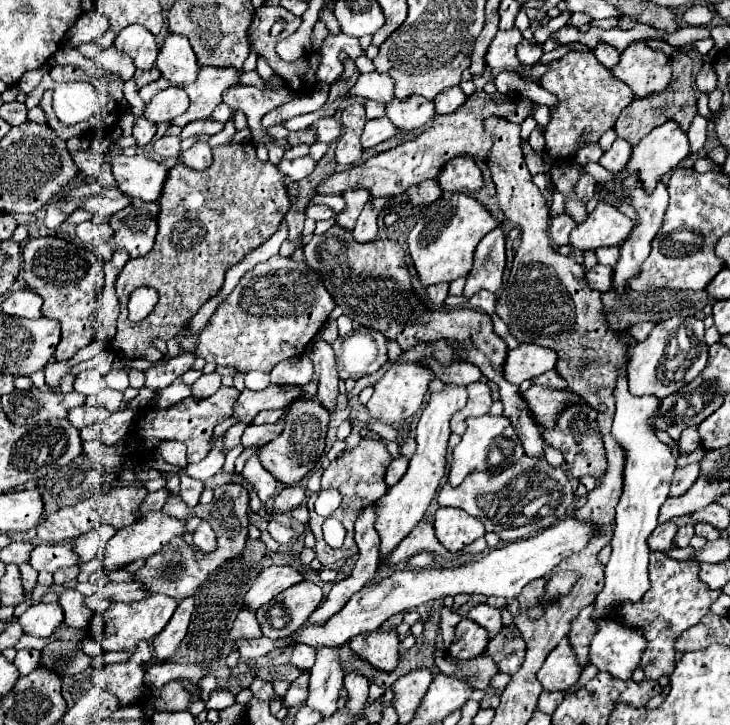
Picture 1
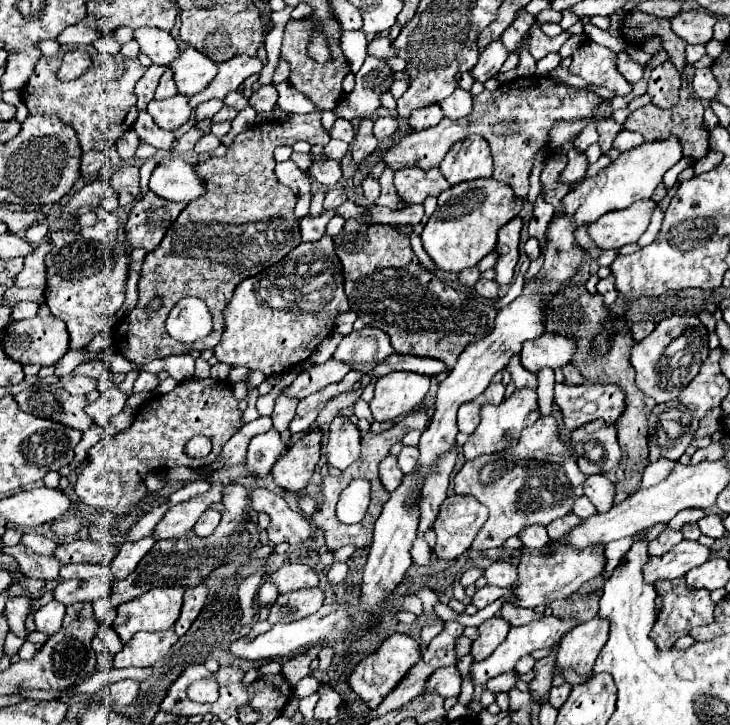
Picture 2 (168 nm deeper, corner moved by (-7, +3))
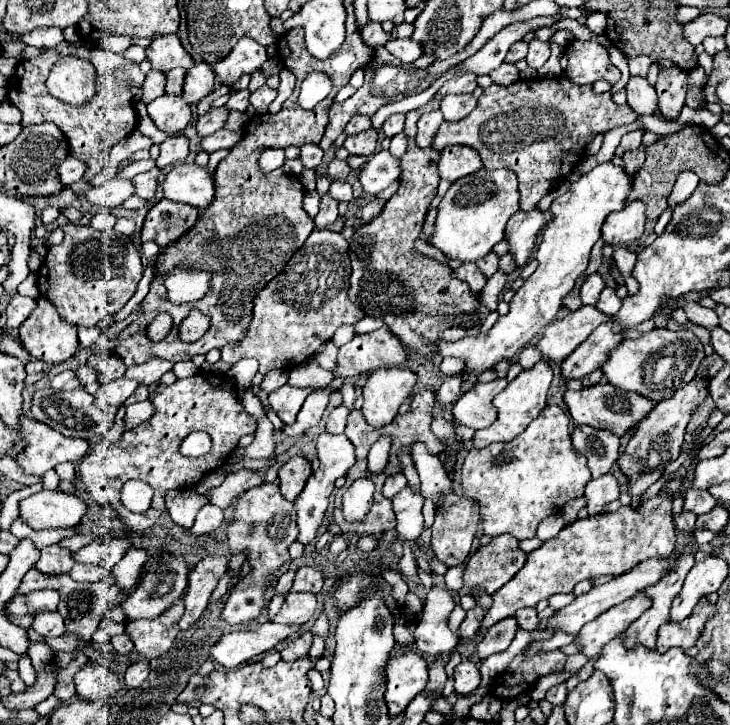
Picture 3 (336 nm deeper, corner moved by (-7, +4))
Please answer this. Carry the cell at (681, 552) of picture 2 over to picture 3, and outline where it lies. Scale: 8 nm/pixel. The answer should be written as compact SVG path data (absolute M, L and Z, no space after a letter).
M674 550L670 556L664 556L664 558L648 558L648 560L640 562L640 566L634 566L632 570L628 570L628 574L622 574L622 576L618 576L618 578L612 578L610 582L606 582L606 584L602 584L602 586L594 586L588 594L576 596L576 600L574 600L572 604L560 608L554 616L542 618L536 630L538 630L538 632L550 630L552 634L556 634L556 632L578 634L580 628L582 628L586 622L598 618L598 616L600 616L602 612L606 612L608 608L612 608L612 606L616 606L616 604L632 598L634 594L638 594L638 592L642 592L644 588L648 588L648 586L656 584L658 580L662 580L662 578L664 578L668 572L672 572L672 568L678 564L678 556L680 556L680 552Z

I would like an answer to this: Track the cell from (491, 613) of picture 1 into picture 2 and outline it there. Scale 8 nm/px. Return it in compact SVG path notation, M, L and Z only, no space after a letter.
M506 603L506 605L502 605L502 609L500 609L500 617L508 619L508 623L510 623L512 627L518 627L518 625L530 623L530 621L536 619L538 615L534 613L534 609L520 609L520 607L512 607L510 603Z

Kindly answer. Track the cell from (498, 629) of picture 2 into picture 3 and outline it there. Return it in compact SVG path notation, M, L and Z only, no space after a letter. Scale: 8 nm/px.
M514 616L496 622L496 626L490 626L486 630L486 634L482 636L482 640L478 642L478 648L476 648L478 650L478 656L484 660L490 654L504 652L510 646L516 630L518 630L518 624L516 624L516 618Z

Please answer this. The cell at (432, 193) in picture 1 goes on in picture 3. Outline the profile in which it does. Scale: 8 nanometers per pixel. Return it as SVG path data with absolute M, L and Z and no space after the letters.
M432 98L426 106L416 108L406 114L406 140L408 150L400 158L400 188L398 192L386 202L384 210L372 222L354 230L350 240L350 262L352 262L352 276L350 276L350 290L348 298L356 302L364 310L366 316L382 318L390 332L412 352L432 358L436 356L436 342L440 340L460 340L462 330L476 334L482 328L484 316L472 316L462 324L462 314L488 314L486 306L478 302L478 296L472 294L470 286L456 276L452 276L452 268L438 260L422 256L414 248L414 240L422 232L424 214L428 204L436 196L436 188L440 182L438 176L438 158L440 152L416 146L416 122L424 112L436 110L440 104L438 98Z

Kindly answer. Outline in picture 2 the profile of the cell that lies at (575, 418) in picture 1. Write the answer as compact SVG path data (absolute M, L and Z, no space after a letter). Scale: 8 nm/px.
M602 419L576 429L572 433L572 447L584 475L610 473L622 459L614 425L608 425Z

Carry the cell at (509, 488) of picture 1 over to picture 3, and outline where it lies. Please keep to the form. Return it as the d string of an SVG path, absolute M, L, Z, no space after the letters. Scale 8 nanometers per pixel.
M546 406L544 412L528 424L528 428L514 438L512 442L490 444L482 450L472 448L462 466L462 486L464 496L470 496L480 502L480 516L484 524L484 534L496 538L500 534L512 534L518 540L532 538L536 526L550 514L560 512L560 508L574 498L582 498L586 482L592 478L586 466L586 458L578 454L570 442L568 432L570 418L560 406Z

